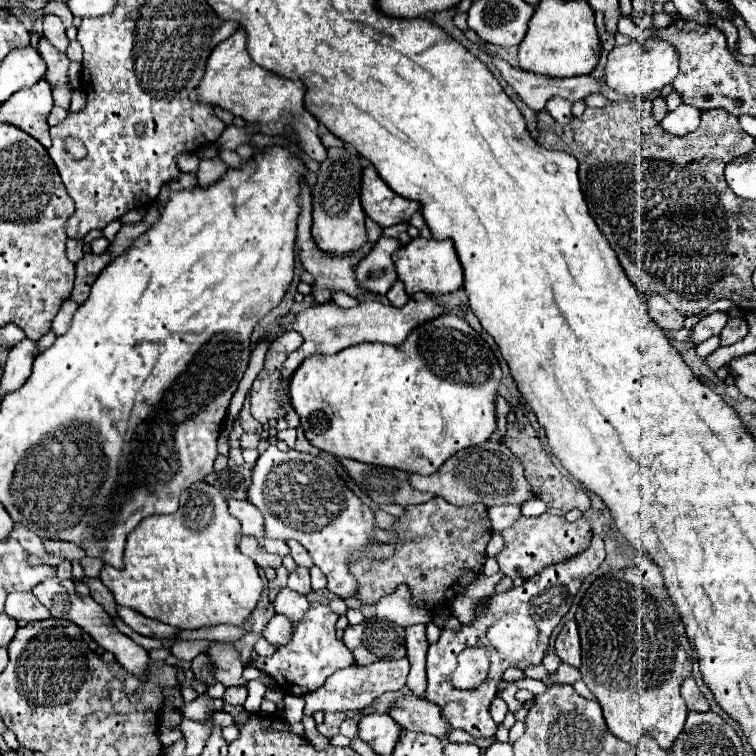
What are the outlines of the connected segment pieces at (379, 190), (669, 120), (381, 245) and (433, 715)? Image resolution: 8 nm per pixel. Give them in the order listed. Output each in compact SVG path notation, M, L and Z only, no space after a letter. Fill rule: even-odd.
M367 166L361 176L361 206L365 214L383 228L399 222L409 222L409 218L421 208L419 202L395 194L379 178L373 166Z
M679 104L673 112L669 112L661 120L661 126L665 128L665 132L673 136L685 136L693 132L699 126L699 122L701 122L701 110L689 108L687 104Z
M381 236L371 252L355 266L355 280L363 290L373 294L387 294L387 290L397 280L391 256L399 246L401 244L395 238Z
M405 696L397 706L389 710L389 716L401 726L411 732L423 732L433 734L439 740L447 740L447 732L451 726L445 718L441 718L441 710L435 704L429 704L429 700L417 698L417 696Z

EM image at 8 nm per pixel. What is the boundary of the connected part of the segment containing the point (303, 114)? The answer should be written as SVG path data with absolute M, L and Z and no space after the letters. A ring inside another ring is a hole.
M237 30L233 36L229 36L229 40L221 42L211 52L205 76L199 82L199 86L189 94L189 100L221 106L223 110L229 110L233 116L239 116L245 122L255 124L257 130L267 136L285 134L285 124L291 124L293 132L299 136L299 144L305 150L305 154L317 162L323 162L327 158L327 148L321 144L317 136L319 126L317 120L303 106L303 96L305 96L303 82L281 78L257 66L247 52L245 32Z

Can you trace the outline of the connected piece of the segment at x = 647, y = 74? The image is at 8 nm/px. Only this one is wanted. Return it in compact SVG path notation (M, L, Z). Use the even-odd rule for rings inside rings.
M649 38L645 42L631 40L623 46L615 46L605 64L605 84L629 98L647 98L665 84L671 84L673 76L677 76L677 50L657 38Z

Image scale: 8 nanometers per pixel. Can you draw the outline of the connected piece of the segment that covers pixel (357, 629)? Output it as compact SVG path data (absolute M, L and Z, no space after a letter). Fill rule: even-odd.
M367 618L357 626L347 626L343 644L353 652L357 664L397 660L405 652L405 630L383 618Z

